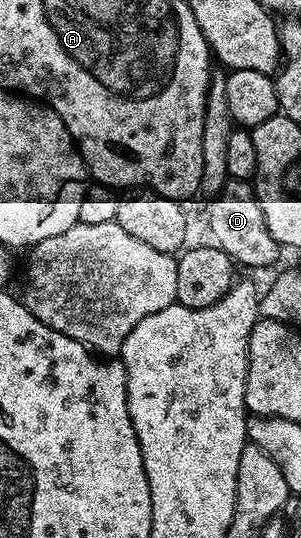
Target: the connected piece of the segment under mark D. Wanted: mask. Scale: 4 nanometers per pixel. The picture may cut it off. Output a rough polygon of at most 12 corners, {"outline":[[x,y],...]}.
{"outline":[[246,181],[210,198],[210,240],[236,266],[267,269],[281,253]]}

